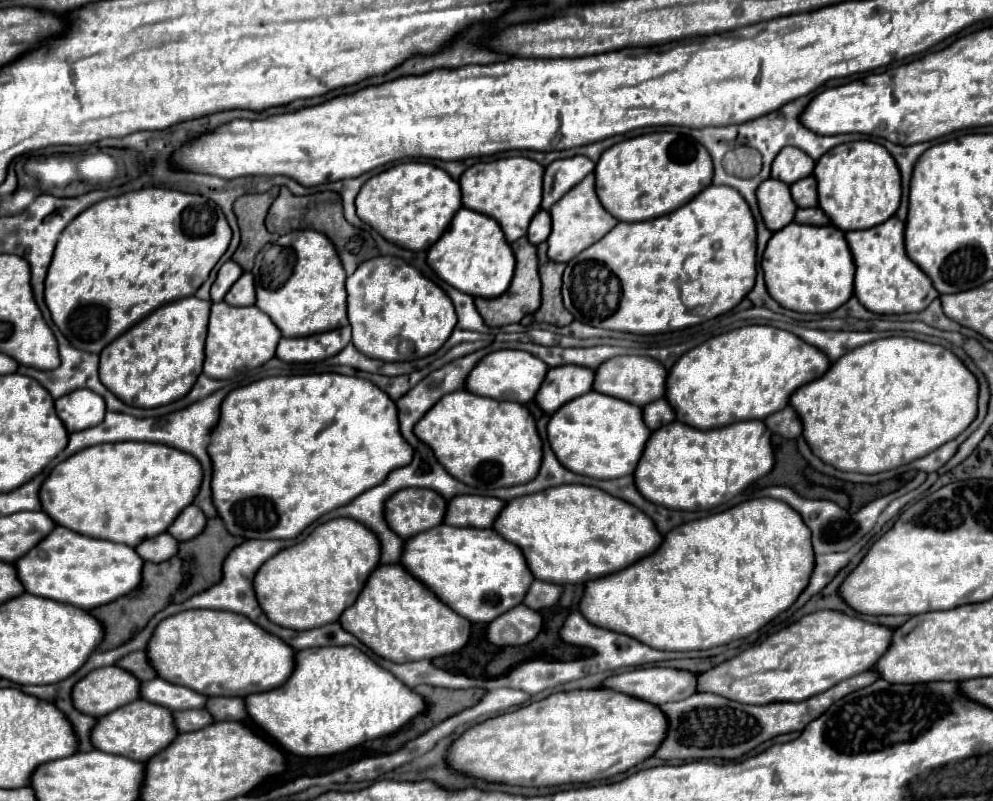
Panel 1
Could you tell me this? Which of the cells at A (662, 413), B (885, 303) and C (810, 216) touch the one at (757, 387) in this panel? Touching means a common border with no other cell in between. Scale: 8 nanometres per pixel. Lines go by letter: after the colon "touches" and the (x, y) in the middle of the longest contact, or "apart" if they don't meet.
A: touches (671, 406)
B: apart
C: apart

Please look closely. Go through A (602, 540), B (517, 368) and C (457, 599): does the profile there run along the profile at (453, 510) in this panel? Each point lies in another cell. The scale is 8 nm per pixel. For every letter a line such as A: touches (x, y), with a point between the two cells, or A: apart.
A: touches (498, 515)
B: apart
C: touches (467, 526)

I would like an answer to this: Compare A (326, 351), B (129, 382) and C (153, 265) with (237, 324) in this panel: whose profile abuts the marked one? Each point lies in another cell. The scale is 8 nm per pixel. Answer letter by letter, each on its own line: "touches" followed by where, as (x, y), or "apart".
A: touches (276, 346)
B: touches (206, 338)
C: apart

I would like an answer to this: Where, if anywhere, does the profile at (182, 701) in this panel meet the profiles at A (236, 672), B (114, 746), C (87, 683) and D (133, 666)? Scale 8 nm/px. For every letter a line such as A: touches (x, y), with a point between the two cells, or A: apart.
A: touches (183, 685)
B: touches (156, 704)
C: touches (139, 690)
D: touches (149, 679)

